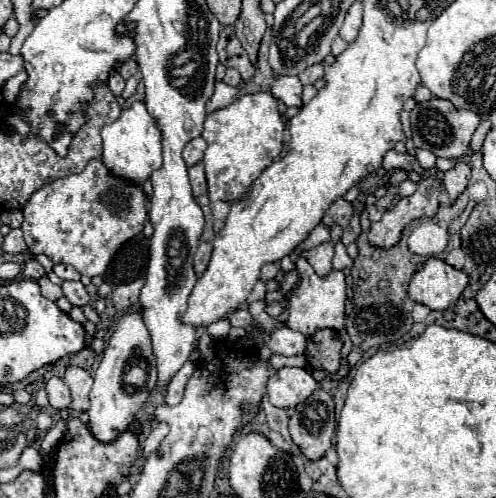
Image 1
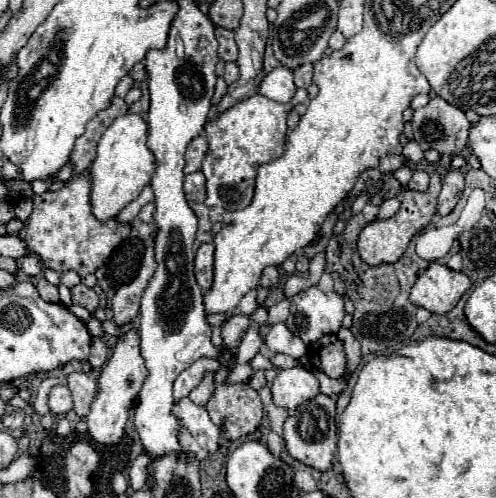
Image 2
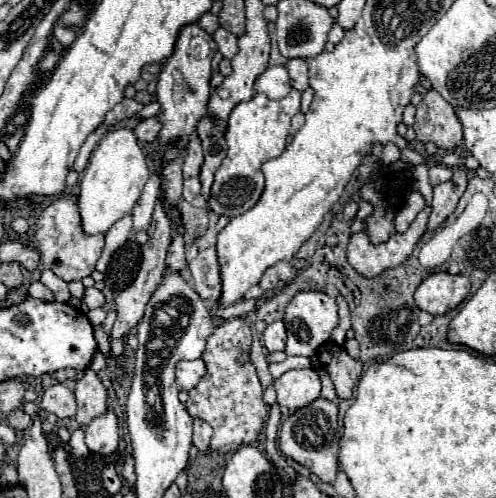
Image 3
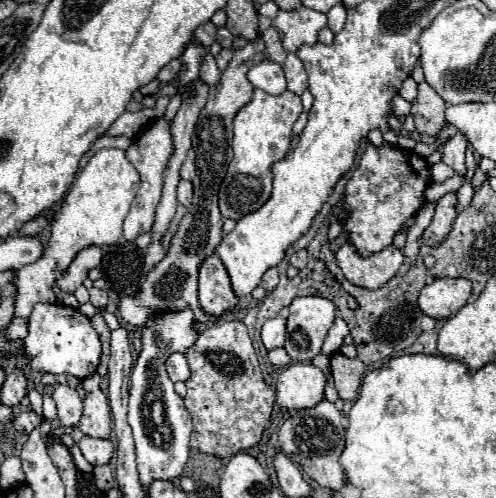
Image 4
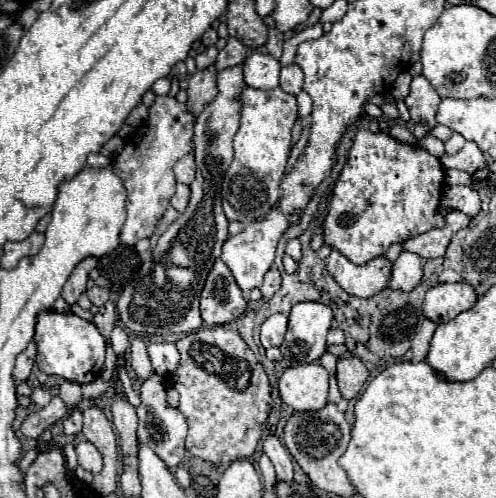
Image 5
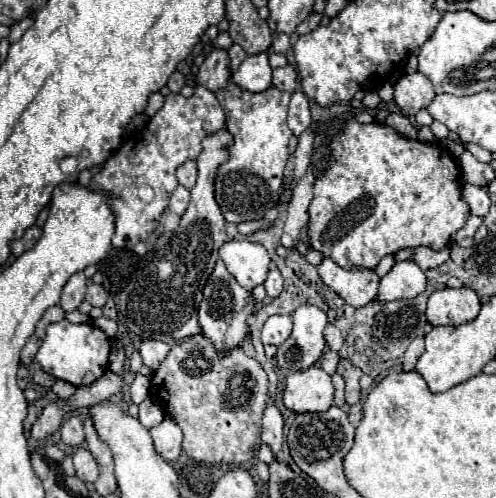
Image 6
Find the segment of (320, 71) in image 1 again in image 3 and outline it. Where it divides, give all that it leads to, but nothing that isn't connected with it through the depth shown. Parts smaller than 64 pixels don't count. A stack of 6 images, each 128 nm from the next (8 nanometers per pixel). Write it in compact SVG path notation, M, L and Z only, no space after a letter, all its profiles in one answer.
M302 58L290 60L288 72L290 72L292 88L298 92L304 92L308 88L308 64L306 64L306 60L302 60Z

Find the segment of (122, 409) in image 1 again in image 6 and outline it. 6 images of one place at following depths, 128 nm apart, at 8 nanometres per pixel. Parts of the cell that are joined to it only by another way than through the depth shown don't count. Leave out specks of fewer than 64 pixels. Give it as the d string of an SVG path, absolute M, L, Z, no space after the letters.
M78 448L76 454L72 456L72 460L74 460L76 476L82 482L94 482L98 478L98 464L96 464L94 456L86 448Z

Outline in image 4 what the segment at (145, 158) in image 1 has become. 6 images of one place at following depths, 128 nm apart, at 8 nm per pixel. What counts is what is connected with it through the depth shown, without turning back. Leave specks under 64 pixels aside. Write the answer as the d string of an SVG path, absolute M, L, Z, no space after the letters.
M104 148L96 152L86 168L76 176L70 192L66 194L60 212L52 222L52 238L44 256L16 272L16 310L8 328L8 340L22 340L28 334L28 316L36 302L56 302L52 286L56 278L68 268L74 256L86 246L118 244L122 236L122 222L140 186L138 170L126 160L126 152L118 148Z

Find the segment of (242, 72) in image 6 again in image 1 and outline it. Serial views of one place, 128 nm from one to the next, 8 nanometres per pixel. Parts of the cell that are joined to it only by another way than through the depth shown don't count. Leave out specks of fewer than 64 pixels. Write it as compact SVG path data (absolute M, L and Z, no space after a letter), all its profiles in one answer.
M280 76L274 80L270 94L274 98L280 98L286 106L302 106L302 84L296 76Z

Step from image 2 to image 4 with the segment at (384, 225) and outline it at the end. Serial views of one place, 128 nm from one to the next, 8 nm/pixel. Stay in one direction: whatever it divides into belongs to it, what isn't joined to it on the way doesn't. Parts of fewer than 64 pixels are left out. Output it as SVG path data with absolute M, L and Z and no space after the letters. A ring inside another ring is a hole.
M442 162L430 166L430 176L432 180L446 180L446 178L452 178L454 176L454 170ZM348 242L336 252L336 260L338 260L344 276L348 276L348 280L352 284L376 290L398 272L398 268L406 260L406 256L402 250L388 246L380 252L364 258L358 254L356 246Z

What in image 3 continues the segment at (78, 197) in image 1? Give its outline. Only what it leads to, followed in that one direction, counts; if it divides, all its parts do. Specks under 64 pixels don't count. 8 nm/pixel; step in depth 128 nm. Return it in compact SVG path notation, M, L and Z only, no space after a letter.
M60 196L52 200L38 220L34 222L34 244L40 252L42 266L52 270L62 280L82 280L94 272L96 260L104 248L104 234L84 234L80 210L78 210L78 196Z

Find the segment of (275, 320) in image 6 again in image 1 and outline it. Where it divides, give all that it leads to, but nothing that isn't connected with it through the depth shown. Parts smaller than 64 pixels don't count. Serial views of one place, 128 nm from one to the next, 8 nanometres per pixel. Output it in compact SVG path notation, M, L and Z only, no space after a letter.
M284 326L270 334L268 348L272 350L272 354L300 356L306 352L306 338L300 332L292 332L288 326Z

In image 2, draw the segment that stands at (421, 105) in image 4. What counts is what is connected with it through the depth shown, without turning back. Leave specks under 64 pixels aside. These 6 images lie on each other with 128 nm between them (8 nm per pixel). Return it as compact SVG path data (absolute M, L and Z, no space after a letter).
M440 96L432 98L424 108L414 110L412 118L414 140L418 146L422 150L434 148L448 156L456 156L466 148L470 126L466 114Z

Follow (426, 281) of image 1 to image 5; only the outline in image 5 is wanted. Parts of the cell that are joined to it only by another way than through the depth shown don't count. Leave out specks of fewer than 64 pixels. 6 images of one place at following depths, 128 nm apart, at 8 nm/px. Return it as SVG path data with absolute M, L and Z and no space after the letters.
M456 282L456 284L436 284L426 292L422 312L426 318L432 322L448 322L456 318L460 312L466 312L476 304L478 296L474 288L466 282Z

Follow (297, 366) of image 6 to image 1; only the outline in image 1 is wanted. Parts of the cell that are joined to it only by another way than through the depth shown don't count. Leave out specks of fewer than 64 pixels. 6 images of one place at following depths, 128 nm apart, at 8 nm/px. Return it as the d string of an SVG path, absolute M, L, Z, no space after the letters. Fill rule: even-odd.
M296 260L296 268L300 272L300 286L290 298L290 318L286 326L290 330L296 330L304 336L310 336L312 332L320 328L332 328L332 330L342 330L344 328L344 302L346 302L346 282L344 282L344 272L336 270L330 272L330 276L320 278L314 268L304 260ZM330 294L330 296L328 296Z

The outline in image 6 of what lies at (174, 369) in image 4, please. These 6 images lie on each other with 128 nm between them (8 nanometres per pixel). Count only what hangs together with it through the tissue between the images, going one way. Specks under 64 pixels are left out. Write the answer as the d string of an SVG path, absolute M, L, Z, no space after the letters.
M144 340L140 346L140 354L144 358L144 364L152 370L158 370L158 366L166 360L170 352L170 346L160 340Z

